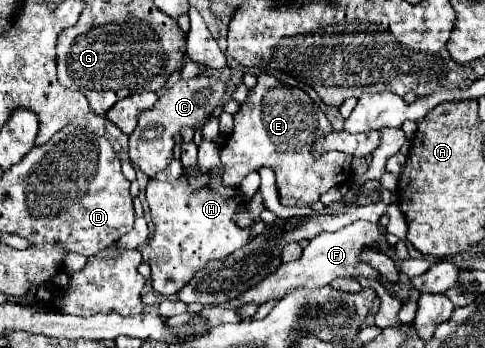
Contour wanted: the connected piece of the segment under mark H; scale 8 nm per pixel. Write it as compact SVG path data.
M202 142L198 146L198 166L198 172L184 172L174 184L150 180L146 186L146 200L156 230L148 248L142 248L142 256L152 268L152 288L164 296L178 294L198 268L210 260L224 260L250 240L250 228L242 230L232 222L234 212L238 212L244 202L238 188L228 188L220 180L216 142Z

